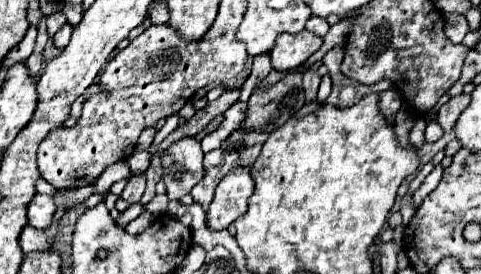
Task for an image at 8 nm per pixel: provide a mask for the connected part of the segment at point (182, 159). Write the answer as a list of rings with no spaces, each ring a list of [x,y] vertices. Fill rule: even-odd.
[[[192,136],[176,140],[170,148],[160,154],[162,182],[166,184],[168,200],[180,200],[202,180],[202,150],[200,142]]]

